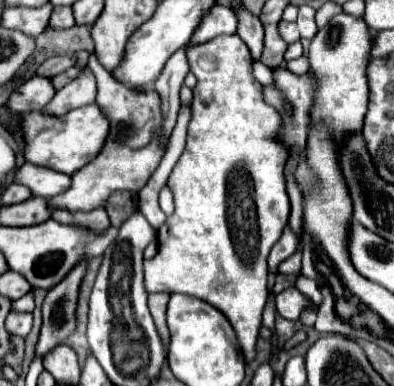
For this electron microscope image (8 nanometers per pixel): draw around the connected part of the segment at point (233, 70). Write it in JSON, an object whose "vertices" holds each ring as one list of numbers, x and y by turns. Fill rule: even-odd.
{"vertices":[[236,33,220,35,204,45,190,47,188,61,190,71,198,79,192,99,192,121,188,125,186,149,166,183,172,189,176,209,166,219,166,229,162,227,158,233,158,253,150,261,144,261,144,287,146,293,186,293,214,305,232,323,244,361,252,363,256,359,256,339,268,299,266,259,274,243,282,237,290,215,284,179,288,151,276,141,280,115,274,107,264,103,262,85,252,77,248,47]]}

